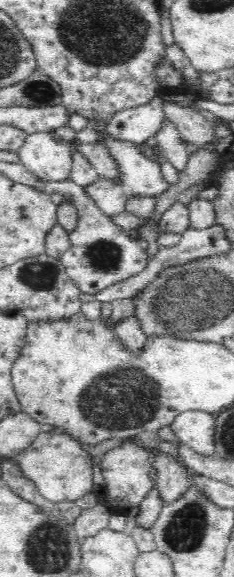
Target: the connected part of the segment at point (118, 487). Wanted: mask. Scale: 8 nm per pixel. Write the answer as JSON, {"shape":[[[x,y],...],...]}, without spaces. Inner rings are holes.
{"shape":[[[129,444],[110,446],[99,464],[107,485],[107,499],[115,513],[139,505],[153,482],[149,477],[152,468],[147,452]]]}

